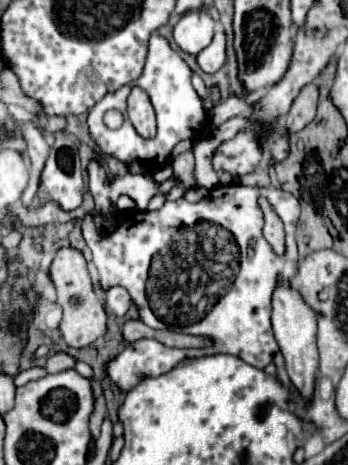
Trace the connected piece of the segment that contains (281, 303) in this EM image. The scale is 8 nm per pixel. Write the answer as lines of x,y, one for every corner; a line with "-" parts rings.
279,286
273,294
273,332
279,342
281,354
285,358
287,374
299,394
309,402
313,398
317,368
319,368
319,352
317,352
317,314
303,302
299,292
289,286

